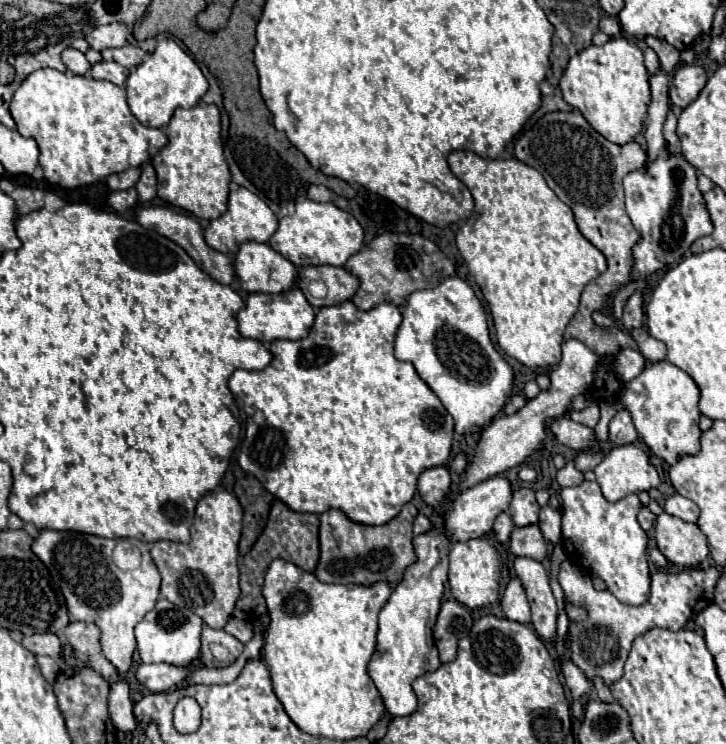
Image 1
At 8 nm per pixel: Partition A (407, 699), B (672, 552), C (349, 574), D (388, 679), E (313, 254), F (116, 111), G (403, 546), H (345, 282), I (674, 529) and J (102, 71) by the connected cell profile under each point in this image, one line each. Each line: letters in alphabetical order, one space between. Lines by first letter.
A D
B I
C G
E
F
H
J

